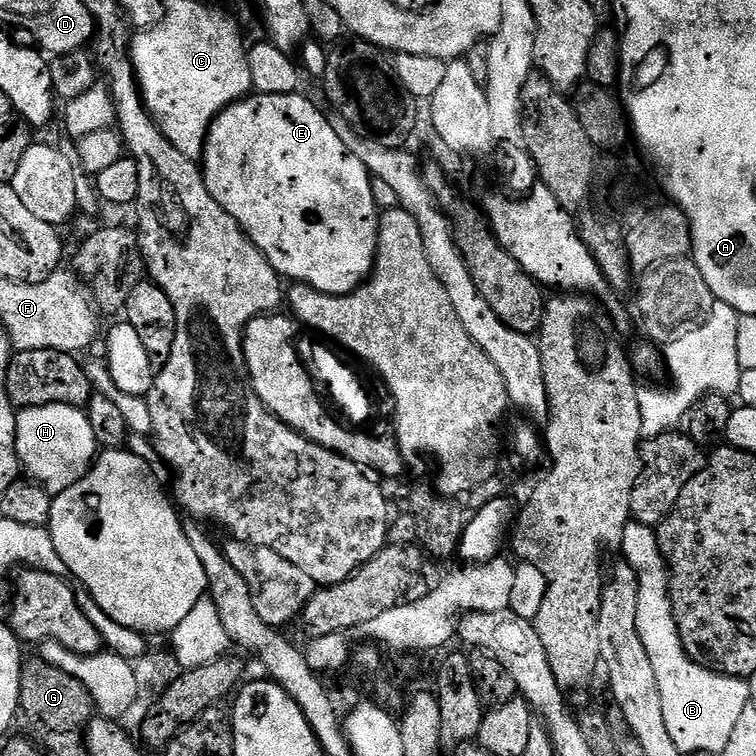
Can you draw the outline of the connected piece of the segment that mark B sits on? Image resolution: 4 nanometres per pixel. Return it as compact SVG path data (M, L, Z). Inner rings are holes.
M629 522L620 548L624 552L623 559L640 579L638 618L642 646L646 646L650 666L654 666L654 678L658 678L658 694L662 694L662 714L666 717L666 730L670 730L670 738L674 738L674 746L678 746L681 754L723 754L742 710L750 706L747 679L712 672L709 668L695 664L686 654L676 625L674 604L670 599L668 569L656 541L655 531L647 524Z

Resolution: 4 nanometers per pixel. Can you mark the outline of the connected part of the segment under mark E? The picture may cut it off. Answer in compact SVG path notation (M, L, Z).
M249 94L222 109L204 139L202 171L214 202L238 222L285 281L309 284L322 294L345 296L372 275L381 218L372 193L372 177L360 159L346 150L342 138L334 134L331 119L324 117L304 94Z

